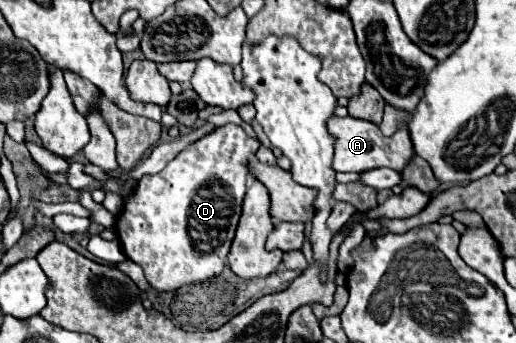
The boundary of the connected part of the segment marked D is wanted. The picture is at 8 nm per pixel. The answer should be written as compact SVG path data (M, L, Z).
M221 125L177 153L163 171L155 175L143 175L137 181L133 193L125 201L123 213L117 217L115 227L125 255L141 265L145 279L157 291L175 291L185 283L205 281L223 271L223 267L227 265L229 245L233 241L235 227L241 215L249 161L255 157L259 147L259 139L249 137L239 125Z

